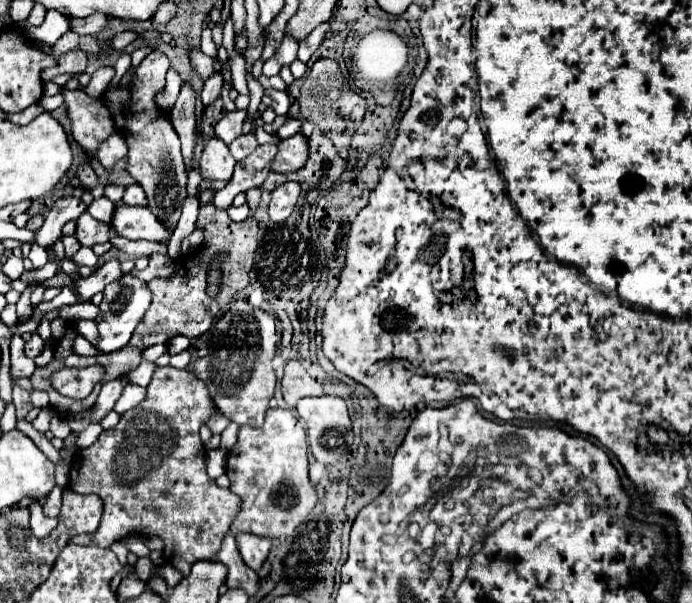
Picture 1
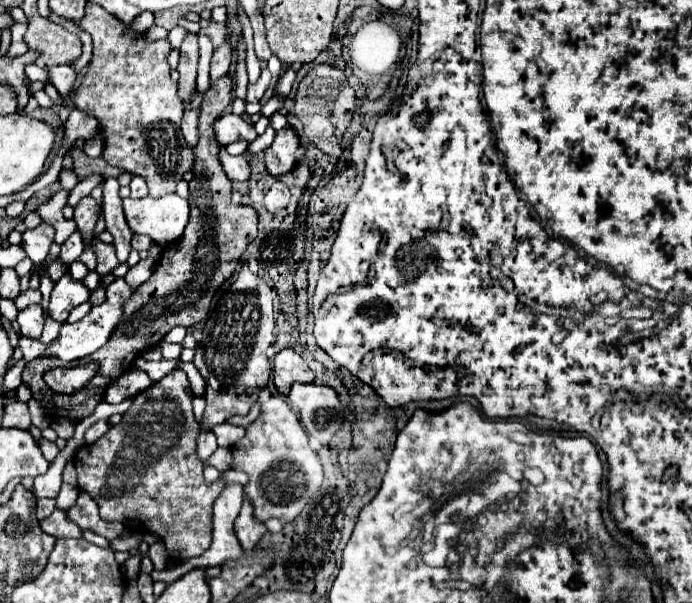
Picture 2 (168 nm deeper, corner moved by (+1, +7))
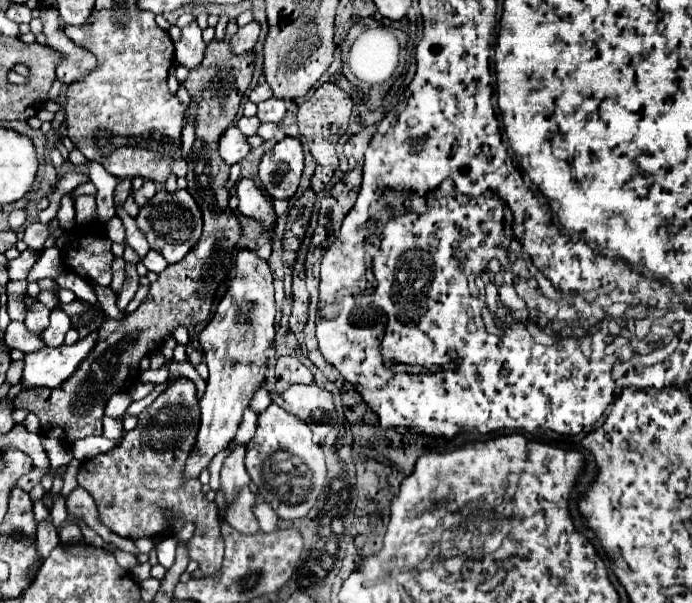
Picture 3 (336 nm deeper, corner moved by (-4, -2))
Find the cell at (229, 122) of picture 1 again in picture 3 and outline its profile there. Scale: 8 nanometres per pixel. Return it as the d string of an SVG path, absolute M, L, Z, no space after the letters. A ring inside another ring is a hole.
M230 126L220 138L218 152L226 164L236 164L250 152L250 146L246 142L246 136L236 126Z

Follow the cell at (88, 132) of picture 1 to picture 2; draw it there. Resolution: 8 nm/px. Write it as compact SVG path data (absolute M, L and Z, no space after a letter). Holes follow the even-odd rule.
M59 65L59 67L49 69L49 75L51 75L51 83L53 83L55 89L59 91L61 99L67 101L67 99L69 99L69 93L73 91L75 79L77 79L77 75L73 73L73 69L71 69L69 65Z

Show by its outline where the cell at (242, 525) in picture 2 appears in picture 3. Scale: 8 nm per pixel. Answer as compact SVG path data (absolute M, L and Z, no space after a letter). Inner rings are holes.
M244 486L236 498L230 502L230 510L226 512L226 522L236 528L242 534L254 534L258 532L258 520L252 512L252 506L256 504L256 496L250 492L248 486Z

